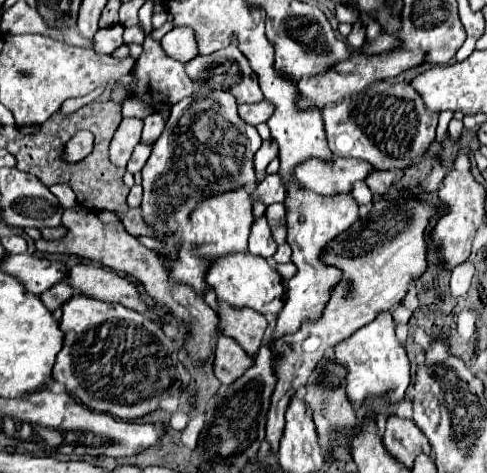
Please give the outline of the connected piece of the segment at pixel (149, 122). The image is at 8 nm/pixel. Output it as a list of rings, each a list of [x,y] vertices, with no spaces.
[[[152,113],[144,119],[144,129],[142,129],[142,143],[144,145],[154,145],[158,141],[160,133],[164,129],[164,119],[158,113]]]

